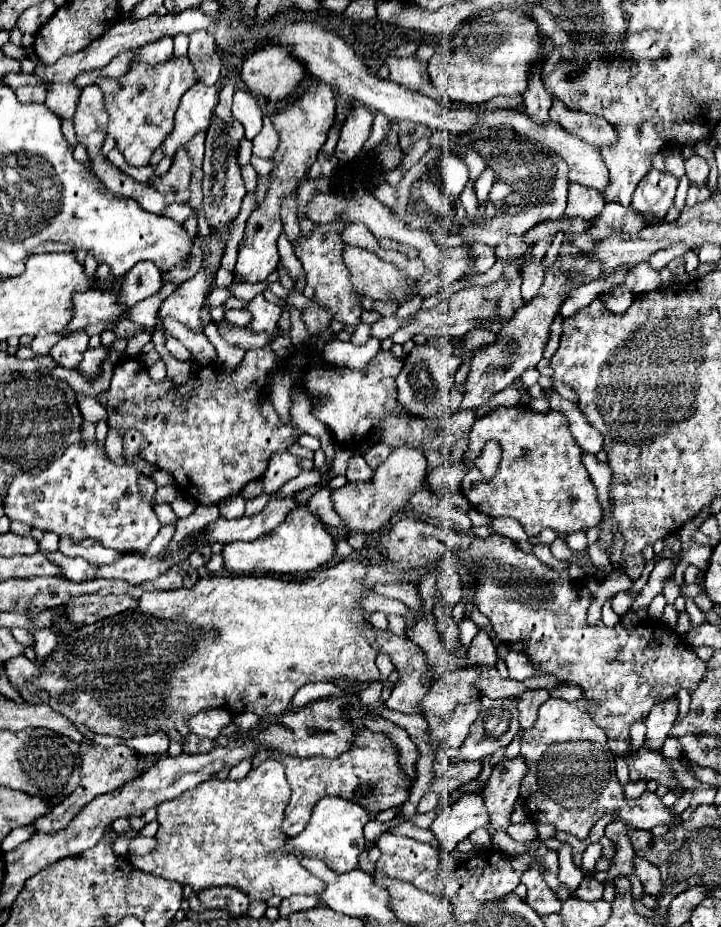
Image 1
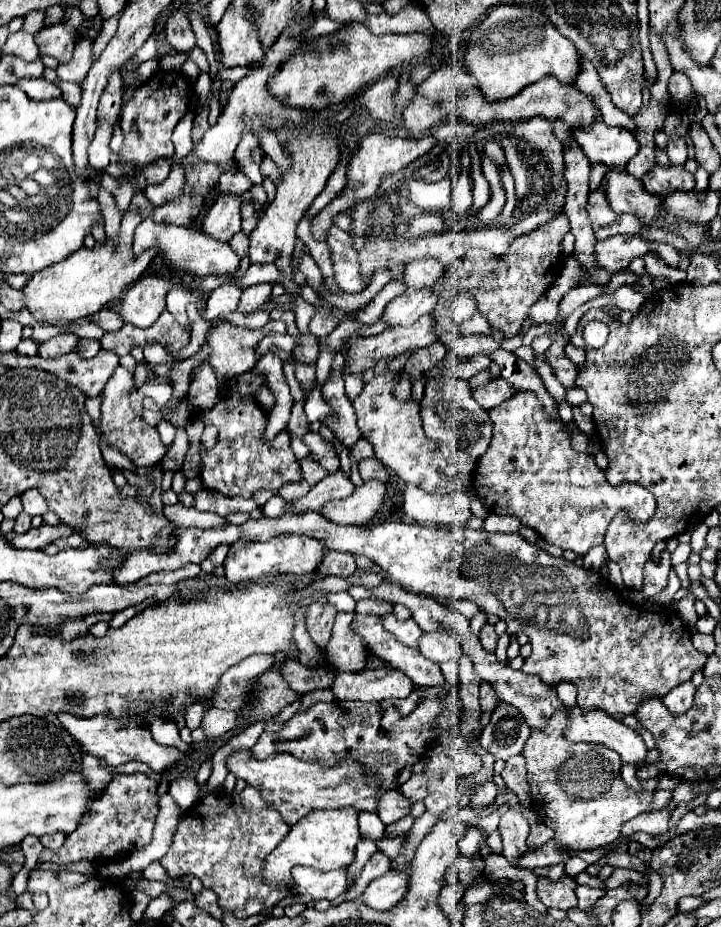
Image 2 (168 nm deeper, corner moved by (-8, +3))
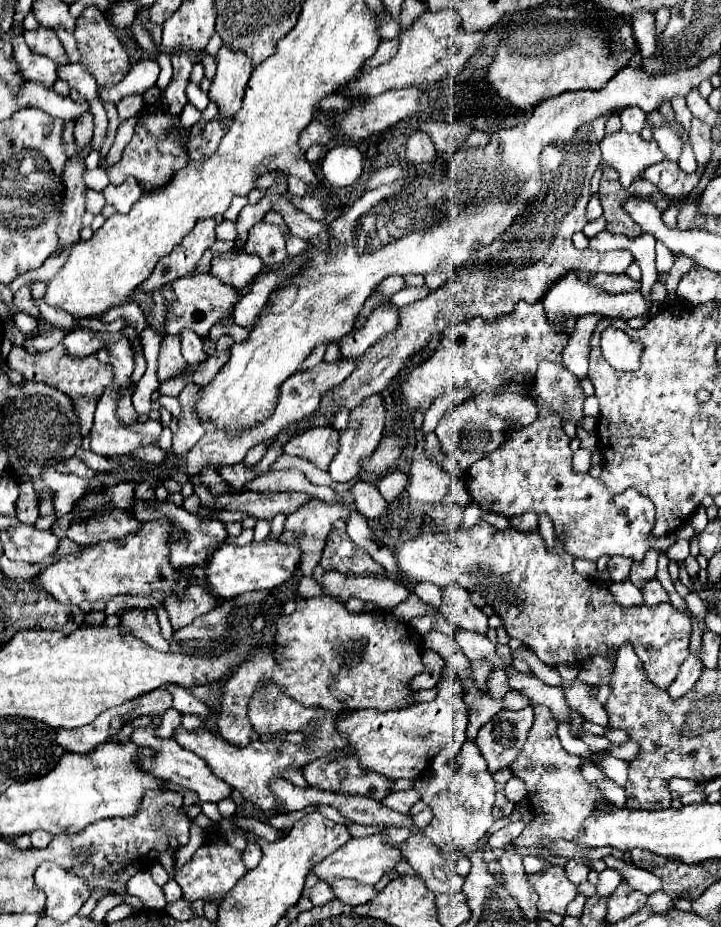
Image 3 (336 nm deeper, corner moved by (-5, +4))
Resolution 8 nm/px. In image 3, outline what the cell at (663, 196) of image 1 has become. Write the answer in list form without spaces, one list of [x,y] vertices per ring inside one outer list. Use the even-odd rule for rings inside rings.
[[[663,160],[661,164],[649,166],[643,172],[643,178],[653,182],[659,192],[663,192],[663,196],[667,198],[685,198],[691,194],[691,190],[697,186],[699,182],[699,174],[685,174],[681,170],[676,161]]]

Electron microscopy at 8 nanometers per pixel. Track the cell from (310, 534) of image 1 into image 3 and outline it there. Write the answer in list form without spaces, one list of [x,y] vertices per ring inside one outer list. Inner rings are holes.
[[[279,540],[251,542],[247,546],[221,546],[207,564],[207,580],[213,592],[221,598],[235,598],[253,590],[273,590],[279,584],[287,582],[297,570],[301,560],[301,550],[295,544],[285,544]]]

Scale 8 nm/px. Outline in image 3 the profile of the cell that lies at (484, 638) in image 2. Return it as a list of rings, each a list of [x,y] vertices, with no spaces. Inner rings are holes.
[[[453,584],[443,590],[441,612],[447,620],[451,620],[453,624],[459,624],[465,630],[479,632],[479,634],[487,634],[489,630],[489,624],[487,624],[489,618],[471,604],[469,592],[459,584]]]

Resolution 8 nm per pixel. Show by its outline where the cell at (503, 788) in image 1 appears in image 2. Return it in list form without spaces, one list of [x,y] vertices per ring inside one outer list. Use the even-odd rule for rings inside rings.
[[[508,809],[500,819],[498,831],[500,831],[502,843],[504,843],[502,855],[508,859],[510,865],[518,867],[520,857],[528,851],[528,845],[526,845],[526,839],[530,833],[528,821],[522,815],[518,815],[514,809]]]

